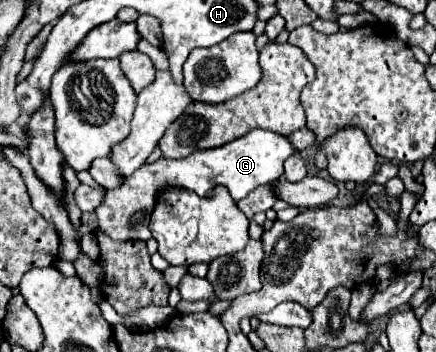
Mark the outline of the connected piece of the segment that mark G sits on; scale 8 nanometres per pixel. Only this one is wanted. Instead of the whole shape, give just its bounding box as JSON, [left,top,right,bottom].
[96,129,298,241]

